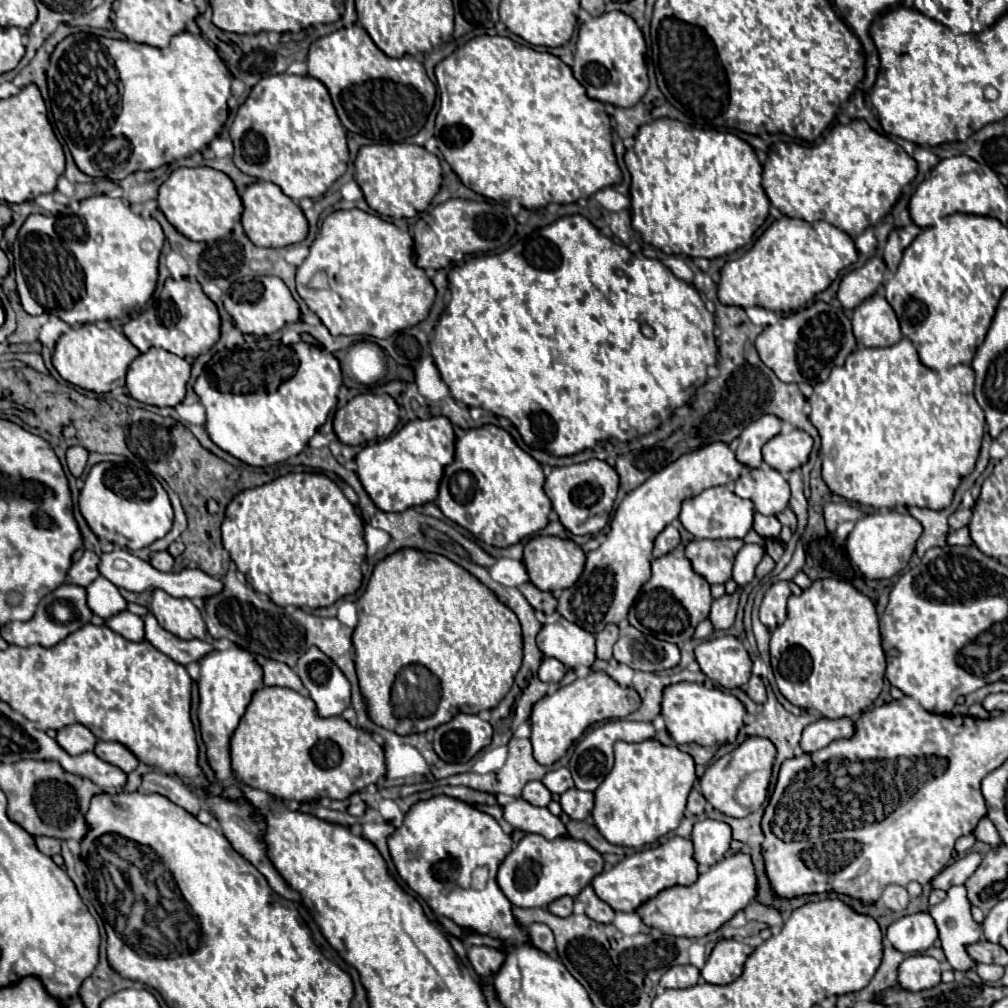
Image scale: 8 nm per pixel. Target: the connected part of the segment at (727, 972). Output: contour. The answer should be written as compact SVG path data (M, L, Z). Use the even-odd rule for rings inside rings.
M722 939L712 949L700 973L712 985L728 985L740 977L750 953L752 947L748 947L746 943L736 939Z

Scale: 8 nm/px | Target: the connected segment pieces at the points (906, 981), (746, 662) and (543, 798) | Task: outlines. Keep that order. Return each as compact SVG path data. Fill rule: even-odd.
M910 955L898 965L898 985L906 991L924 991L940 983L942 967L934 957Z
M732 635L706 639L694 653L702 673L718 681L722 687L734 689L748 683L752 661L740 639Z
M530 781L522 791L522 799L528 801L530 805L546 807L552 801L552 793L540 781Z

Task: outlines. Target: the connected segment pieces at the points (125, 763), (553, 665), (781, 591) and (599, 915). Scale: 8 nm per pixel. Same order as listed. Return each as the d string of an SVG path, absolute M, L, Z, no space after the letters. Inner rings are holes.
M100 741L100 743L96 743L94 753L102 761L106 761L106 763L118 767L118 769L122 769L124 773L130 773L130 771L134 771L138 767L138 759L122 743L106 743L106 741Z
M546 657L540 665L540 671L538 671L538 677L544 681L544 683L554 683L558 685L560 679L566 675L566 667L558 661L558 659L552 659L552 657Z
M778 581L764 595L762 605L760 605L760 621L768 627L768 631L774 631L780 623L784 623L786 601L790 595L796 593L792 587L796 589L798 585L794 585L792 581Z
M586 885L586 889L582 889L582 893L576 897L578 901L586 903L586 915L598 923L610 923L614 919L614 909L610 909L610 905L606 905L592 889L592 885Z

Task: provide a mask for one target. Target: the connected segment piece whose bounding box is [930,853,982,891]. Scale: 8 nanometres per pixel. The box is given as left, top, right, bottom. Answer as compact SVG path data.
M968 853L968 855L960 857L956 863L948 865L942 873L938 873L938 877L934 877L930 881L930 887L948 891L948 887L952 887L952 885L964 885L964 881L976 871L980 861L982 861L980 853Z

